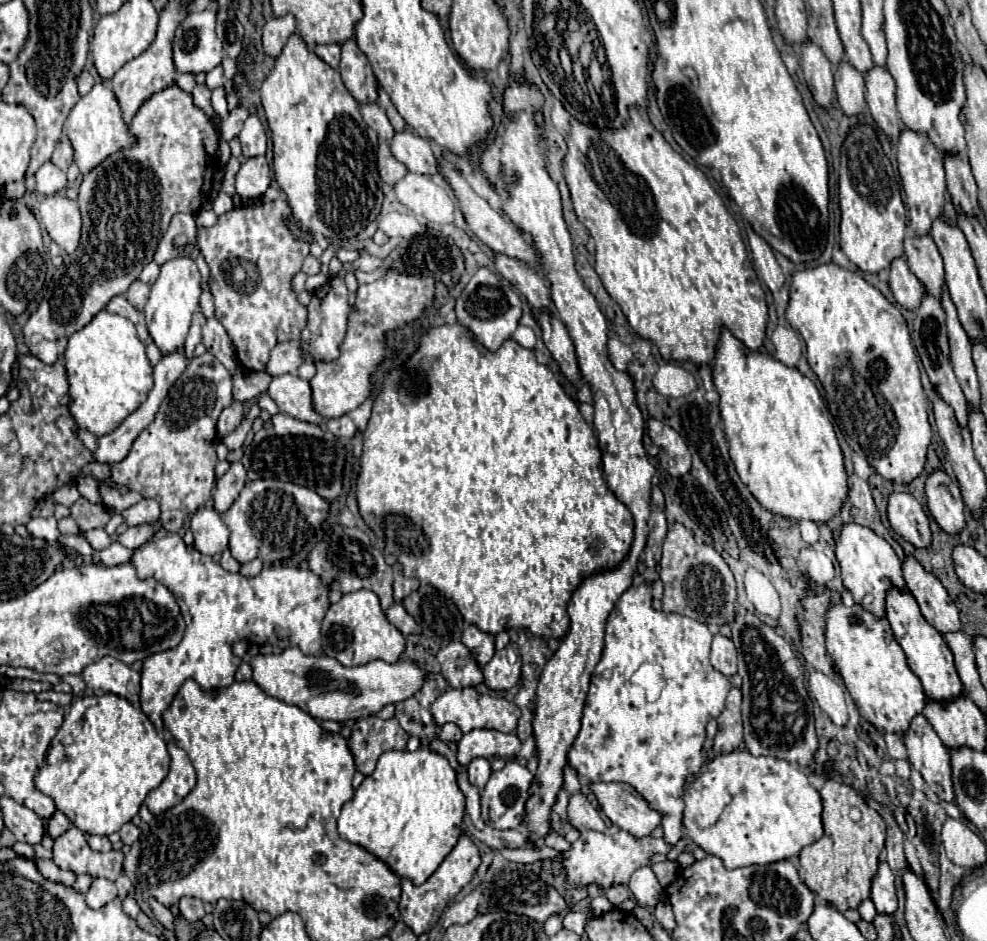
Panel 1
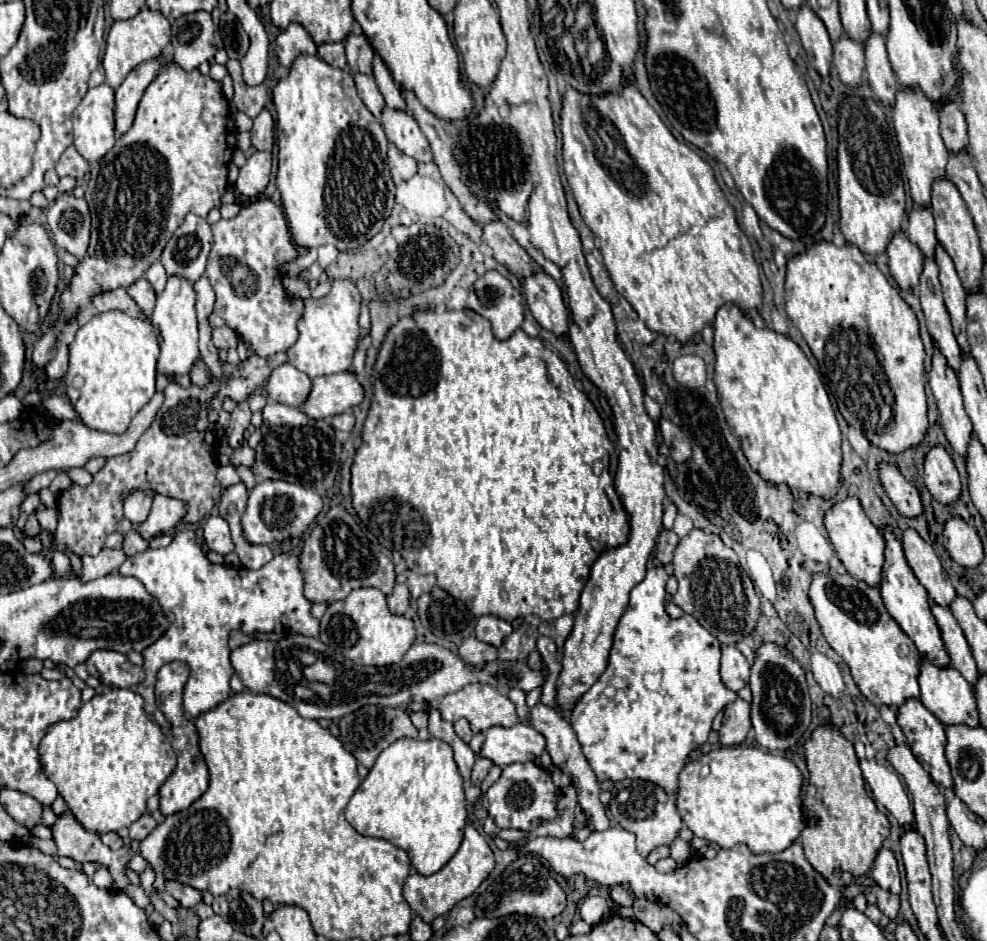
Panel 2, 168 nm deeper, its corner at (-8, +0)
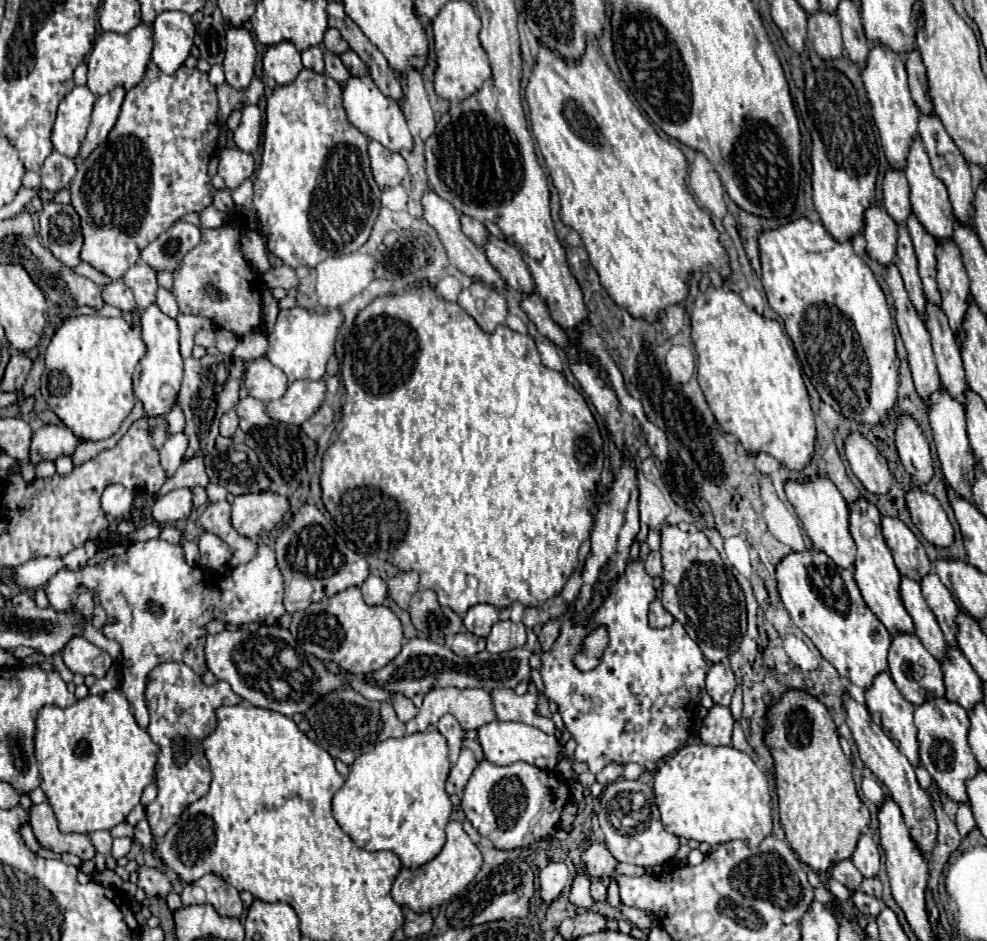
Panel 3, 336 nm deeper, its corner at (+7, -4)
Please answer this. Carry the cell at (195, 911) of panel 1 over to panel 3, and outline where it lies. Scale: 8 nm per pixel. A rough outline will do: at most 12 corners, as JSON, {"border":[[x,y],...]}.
{"border":[[138,868],[138,886],[148,896],[172,892],[158,868]]}

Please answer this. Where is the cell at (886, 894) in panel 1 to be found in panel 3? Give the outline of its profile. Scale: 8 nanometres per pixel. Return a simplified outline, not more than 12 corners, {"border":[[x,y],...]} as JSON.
{"border":[[868,834],[858,838],[852,862],[862,876],[878,874],[880,850]]}

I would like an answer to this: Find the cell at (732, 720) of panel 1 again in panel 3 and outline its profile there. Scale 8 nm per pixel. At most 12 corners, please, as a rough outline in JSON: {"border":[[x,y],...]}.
{"border":[[714,704],[698,736],[704,744],[732,740],[730,708]]}

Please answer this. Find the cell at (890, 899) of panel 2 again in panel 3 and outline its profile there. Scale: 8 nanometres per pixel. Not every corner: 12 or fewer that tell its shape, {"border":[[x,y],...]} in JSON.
{"border":[[864,878],[860,890],[870,896],[882,896],[882,882]]}

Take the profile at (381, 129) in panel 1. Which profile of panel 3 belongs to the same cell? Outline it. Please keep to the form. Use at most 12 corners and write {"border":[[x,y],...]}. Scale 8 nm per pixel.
{"border":[[324,48],[324,64],[340,84],[348,80],[348,70],[338,54]]}

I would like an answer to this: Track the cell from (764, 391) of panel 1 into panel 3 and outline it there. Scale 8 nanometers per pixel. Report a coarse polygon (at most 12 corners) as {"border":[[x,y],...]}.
{"border":[[698,290],[698,384],[748,454],[802,470],[816,426],[782,326]]}

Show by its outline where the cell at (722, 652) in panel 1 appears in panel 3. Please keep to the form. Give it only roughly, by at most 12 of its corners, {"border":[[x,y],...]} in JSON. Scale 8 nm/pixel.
{"border":[[722,662],[712,664],[706,690],[720,706],[730,706],[734,672]]}

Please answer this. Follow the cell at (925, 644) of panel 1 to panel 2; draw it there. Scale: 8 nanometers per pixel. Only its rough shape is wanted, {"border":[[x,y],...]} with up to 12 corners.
{"border":[[887,542],[881,598],[921,656],[949,666],[925,588],[901,542]]}

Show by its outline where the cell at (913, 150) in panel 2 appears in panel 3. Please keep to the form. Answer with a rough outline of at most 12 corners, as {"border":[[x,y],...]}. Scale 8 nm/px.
{"border":[[874,44],[860,70],[886,158],[918,134],[904,60]]}

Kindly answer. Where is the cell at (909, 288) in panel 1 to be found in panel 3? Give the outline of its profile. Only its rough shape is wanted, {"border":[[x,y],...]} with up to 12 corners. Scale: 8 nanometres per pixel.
{"border":[[882,206],[864,212],[866,252],[896,258],[896,222]]}

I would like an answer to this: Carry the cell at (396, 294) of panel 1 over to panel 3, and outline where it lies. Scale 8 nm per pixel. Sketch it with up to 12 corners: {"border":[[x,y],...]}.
{"border":[[324,380],[292,382],[266,404],[272,420],[300,426],[324,402]]}

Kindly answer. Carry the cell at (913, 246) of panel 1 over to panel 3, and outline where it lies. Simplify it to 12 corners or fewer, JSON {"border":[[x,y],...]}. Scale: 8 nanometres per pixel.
{"border":[[886,168],[886,212],[904,224],[912,212],[904,170]]}

